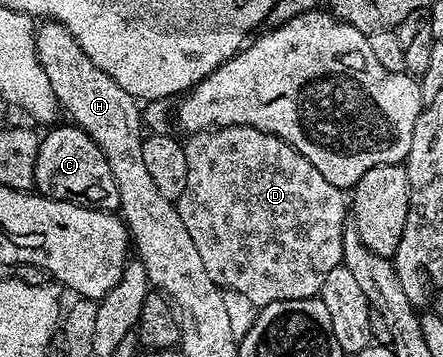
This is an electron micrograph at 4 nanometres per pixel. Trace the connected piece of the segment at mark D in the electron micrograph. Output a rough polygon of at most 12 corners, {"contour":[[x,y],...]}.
{"contour":[[247,124],[185,141],[204,270],[255,306],[317,297],[343,189]]}

